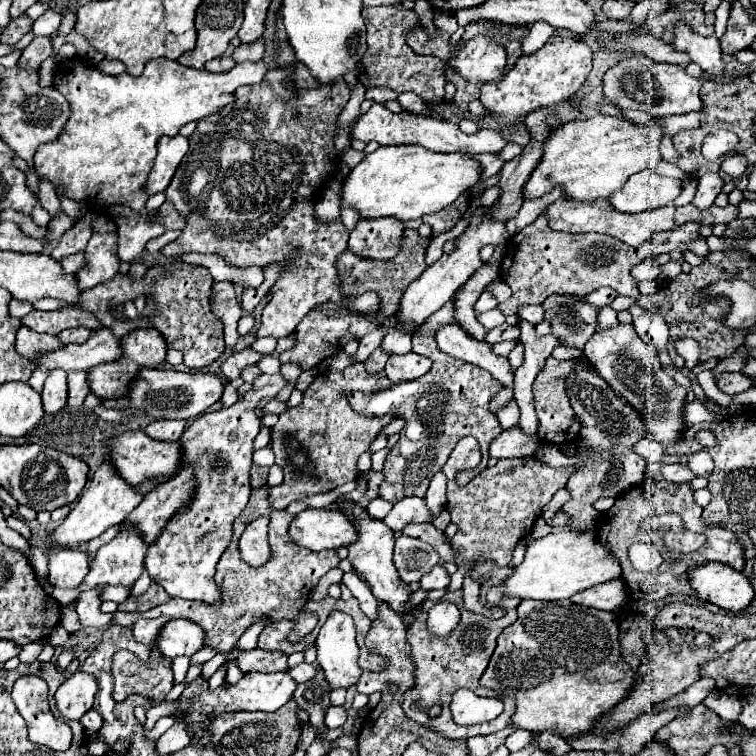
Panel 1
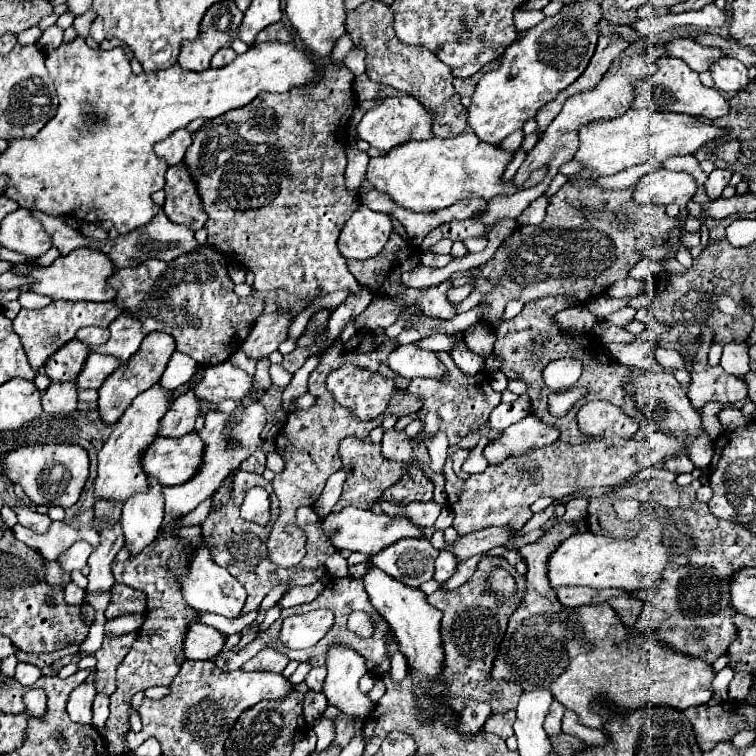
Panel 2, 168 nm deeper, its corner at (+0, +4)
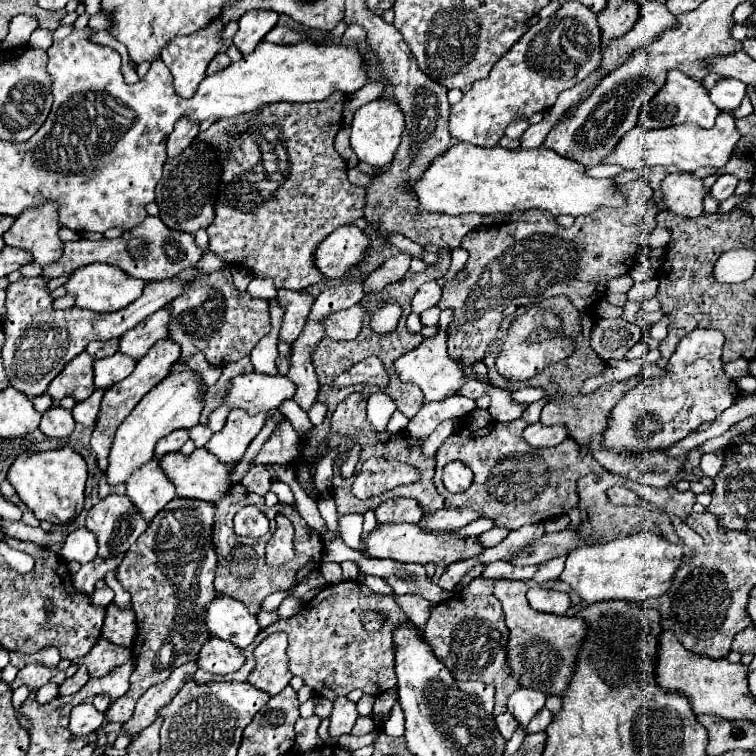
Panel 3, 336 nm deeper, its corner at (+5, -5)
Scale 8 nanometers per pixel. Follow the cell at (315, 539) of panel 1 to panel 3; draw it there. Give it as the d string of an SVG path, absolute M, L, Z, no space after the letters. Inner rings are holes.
M384 523L378 525L368 537L362 539L364 543L364 553L368 553L368 557L376 557L376 559L394 559L394 561L402 561L402 563L434 563L434 565L450 565L454 561L462 561L468 557L474 557L482 551L482 547L476 543L474 537L470 539L462 539L456 537L452 533L430 533L424 531L418 525L412 523Z

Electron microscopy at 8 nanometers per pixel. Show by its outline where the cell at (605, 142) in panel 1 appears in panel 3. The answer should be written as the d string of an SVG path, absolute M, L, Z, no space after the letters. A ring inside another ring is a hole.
M720 113L718 123L712 129L696 127L694 123L684 123L676 127L664 127L664 129L644 129L644 127L632 127L620 143L616 145L616 151L604 159L604 163L614 163L624 169L644 169L654 165L664 167L678 167L680 171L696 171L698 167L724 167L732 155L734 145L740 139L740 131L734 125L734 117L730 113Z

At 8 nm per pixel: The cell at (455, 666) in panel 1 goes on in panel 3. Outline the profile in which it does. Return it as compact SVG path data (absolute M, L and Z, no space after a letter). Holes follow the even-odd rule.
M476 577L462 593L432 607L430 619L424 627L424 639L434 649L434 655L444 661L456 681L484 681L496 687L493 715L506 711L506 701L516 691L518 681L506 667L508 627L500 601L494 597L494 579Z

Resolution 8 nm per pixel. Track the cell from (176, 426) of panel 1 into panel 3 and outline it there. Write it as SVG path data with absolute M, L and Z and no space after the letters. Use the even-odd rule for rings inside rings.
M186 429L172 431L168 437L164 437L164 439L160 439L160 441L158 441L158 445L156 445L154 453L160 457L160 455L164 455L164 453L180 451L180 447L182 447L188 439L190 439L190 437L188 437L188 431L186 431Z

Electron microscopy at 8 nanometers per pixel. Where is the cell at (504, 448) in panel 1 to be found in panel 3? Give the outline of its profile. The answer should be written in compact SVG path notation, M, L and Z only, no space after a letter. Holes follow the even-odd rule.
M534 423L524 429L522 437L532 447L556 447L568 437L568 433L566 433L566 427L560 427L560 425L546 427L542 423Z

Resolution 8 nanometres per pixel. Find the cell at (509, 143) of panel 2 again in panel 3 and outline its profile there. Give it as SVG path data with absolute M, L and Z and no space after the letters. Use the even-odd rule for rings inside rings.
M520 119L518 123L514 121L514 123L508 127L508 131L506 131L504 135L506 135L508 139L520 139L520 137L522 137L522 133L524 133L528 127L530 127L530 123L528 123L526 119Z

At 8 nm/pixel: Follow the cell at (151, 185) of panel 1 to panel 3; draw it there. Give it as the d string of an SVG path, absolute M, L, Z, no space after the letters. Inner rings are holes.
M180 119L174 127L174 131L170 133L168 141L166 141L166 151L168 157L176 157L180 155L190 143L192 139L198 135L198 123L192 123L188 119Z

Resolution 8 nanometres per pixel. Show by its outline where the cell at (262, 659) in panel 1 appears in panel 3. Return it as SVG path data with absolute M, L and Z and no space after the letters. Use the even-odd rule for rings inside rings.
M272 633L254 649L254 669L248 675L248 683L276 695L280 693L292 679L288 673L288 655L286 655L286 635Z

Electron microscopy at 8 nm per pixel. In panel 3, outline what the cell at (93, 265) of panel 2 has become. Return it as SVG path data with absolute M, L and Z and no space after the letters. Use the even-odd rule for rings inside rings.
M92 263L92 265L84 265L84 267L76 269L68 277L68 281L64 283L64 289L66 289L68 295L76 295L76 303L74 303L76 307L98 311L98 313L110 313L110 311L124 309L134 299L138 299L142 295L144 285L146 283L142 279L132 279L132 277L124 275L124 271L120 271L114 265Z

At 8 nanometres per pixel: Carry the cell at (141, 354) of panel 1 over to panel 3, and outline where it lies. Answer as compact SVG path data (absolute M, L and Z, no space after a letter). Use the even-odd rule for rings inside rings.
M160 339L160 343L154 343L150 347L150 351L144 355L144 359L140 359L134 367L134 371L122 379L120 383L112 385L110 389L106 389L104 397L102 397L102 403L100 403L100 413L98 413L98 419L96 419L96 425L94 425L94 433L92 433L92 439L90 439L90 445L98 457L98 465L100 469L104 471L106 465L108 465L108 451L110 451L110 445L112 445L112 435L116 433L118 425L124 421L124 417L130 415L130 411L136 407L136 403L154 387L158 385L170 371L170 365L176 363L180 357L180 347L170 341L170 339Z

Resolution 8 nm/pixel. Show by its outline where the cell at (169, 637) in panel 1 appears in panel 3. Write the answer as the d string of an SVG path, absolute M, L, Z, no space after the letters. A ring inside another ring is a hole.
M210 635L208 643L198 653L200 669L214 673L214 675L226 675L230 671L236 671L244 665L244 657L240 655L240 649L234 643L216 639Z

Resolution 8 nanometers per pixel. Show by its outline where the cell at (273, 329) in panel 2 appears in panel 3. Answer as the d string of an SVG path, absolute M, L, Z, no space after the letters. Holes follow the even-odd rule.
M280 289L276 299L278 299L280 309L284 309L284 319L282 319L278 341L294 343L306 323L306 317L310 313L310 305L314 299L306 293L286 291L286 289Z

